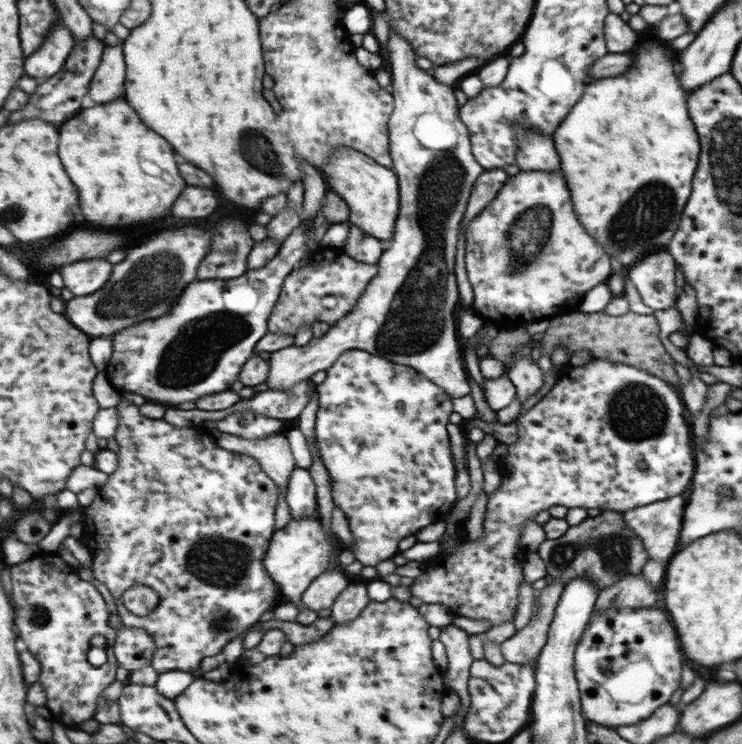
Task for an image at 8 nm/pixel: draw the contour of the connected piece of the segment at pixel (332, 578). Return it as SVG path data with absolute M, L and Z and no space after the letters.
M338 570L328 571L308 586L302 594L302 602L308 610L320 615L327 614L333 606L334 600L342 594L348 586L348 580Z

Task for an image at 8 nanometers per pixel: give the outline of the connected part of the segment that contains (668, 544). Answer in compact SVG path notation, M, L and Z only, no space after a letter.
M681 495L623 512L624 522L640 538L639 542L644 548L648 560L660 562L665 566L674 557L678 540L682 540L680 536L680 530L683 530L682 514L686 514L686 512L684 512L684 498Z

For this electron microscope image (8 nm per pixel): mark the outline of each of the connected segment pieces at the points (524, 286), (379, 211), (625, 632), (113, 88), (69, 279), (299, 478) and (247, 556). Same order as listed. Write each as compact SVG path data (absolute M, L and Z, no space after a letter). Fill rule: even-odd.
M528 170L528 172L520 171L516 176L507 176L506 182L503 184L500 192L485 206L484 211L478 212L472 218L470 226L466 226L465 233L465 268L467 270L468 280L472 286L474 293L474 302L472 307L476 313L483 319L483 324L488 322L494 324L498 328L508 328L508 324L530 324L530 322L538 322L538 320L546 320L550 316L564 315L564 312L572 306L578 306L583 299L582 296L587 294L588 290L592 290L600 283L607 282L611 276L613 269L610 266L610 257L606 256L606 252L600 248L600 244L594 242L592 236L586 227L576 220L572 202L570 202L570 194L566 190L566 182L564 176L558 170L554 172L544 172L544 170Z
M340 146L328 158L328 164L322 166L323 178L327 185L327 190L333 190L342 198L350 208L349 222L352 225L360 227L364 232L378 238L385 244L390 242L394 236L394 228L396 228L396 218L399 212L399 188L398 177L391 167L384 166L376 162L371 155L364 154L354 148L344 148Z
M623 608L609 611L608 613L598 616L598 618L591 618L584 629L583 636L580 638L579 646L575 654L575 675L579 681L579 689L582 691L582 709L590 724L601 724L605 727L617 728L618 726L630 726L637 722L646 721L647 718L654 716L655 710L662 708L672 698L672 694L678 690L680 686L680 676L682 676L682 652L678 646L678 638L676 632L672 628L672 616L666 610L653 608L630 609Z
M124 42L107 46L103 62L91 83L92 99L99 105L126 99L128 70Z
M104 258L74 262L72 266L68 266L68 270L62 270L66 286L72 288L76 296L88 296L102 290L112 278L112 272L114 264Z
M296 467L288 479L286 496L291 520L317 516L316 485L306 469Z
M123 395L116 407L120 411L120 430L118 430L117 436L120 443L120 452L118 452L120 468L114 474L110 474L110 482L106 486L99 488L94 504L85 508L83 523L85 530L82 540L86 546L94 549L94 573L116 598L119 615L122 617L125 627L146 628L156 638L158 650L156 650L154 665L158 672L165 673L174 670L193 672L202 666L202 662L206 658L222 653L230 640L238 638L242 632L251 632L250 630L254 628L256 622L260 621L260 618L268 612L268 608L276 602L278 586L268 575L266 559L272 532L274 532L274 508L276 508L276 500L278 500L278 488L258 458L254 458L250 454L226 450L208 434L202 436L198 432L198 427L184 430L184 428L172 426L166 420L160 422L158 419L147 418L144 414L140 414L139 404L130 402ZM136 585L150 586L160 593L162 602L158 609L152 612L152 615L137 616L125 606L122 600L124 593Z

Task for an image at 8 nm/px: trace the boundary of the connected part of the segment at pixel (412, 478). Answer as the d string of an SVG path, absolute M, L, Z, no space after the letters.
M347 350L326 372L325 380L316 386L319 401L315 419L316 454L322 460L324 468L328 470L333 502L344 512L350 530L354 534L354 540L356 540L354 554L356 554L358 562L362 562L364 566L376 566L378 562L388 560L398 552L398 544L402 538L416 536L418 528L446 520L446 514L450 514L452 506L456 504L456 498L458 498L456 488L454 488L456 464L454 464L454 456L452 456L452 448L450 448L451 444L448 440L448 432L446 432L448 416L452 412L452 398L443 387L436 386L436 383L432 382L426 375L420 374L415 367L393 363L383 356L373 355L368 351Z

